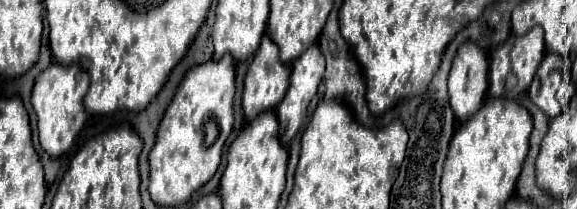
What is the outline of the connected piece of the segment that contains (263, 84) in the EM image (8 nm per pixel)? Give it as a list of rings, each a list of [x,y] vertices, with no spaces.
[[[263,35],[263,43],[245,75],[243,111],[249,121],[277,107],[287,91],[287,75],[289,67],[279,61],[279,49],[269,35]]]

